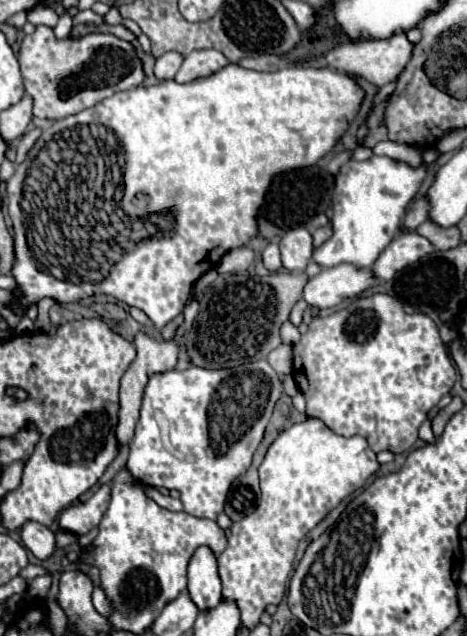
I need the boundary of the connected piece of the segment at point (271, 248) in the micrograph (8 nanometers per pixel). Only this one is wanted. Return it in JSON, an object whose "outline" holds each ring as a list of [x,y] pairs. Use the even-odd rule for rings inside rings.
{"outline":[[[269,243],[267,247],[265,247],[265,251],[263,251],[263,265],[271,271],[271,273],[275,273],[275,271],[281,271],[281,255],[279,255],[279,249],[277,249],[277,245],[275,243]]]}

